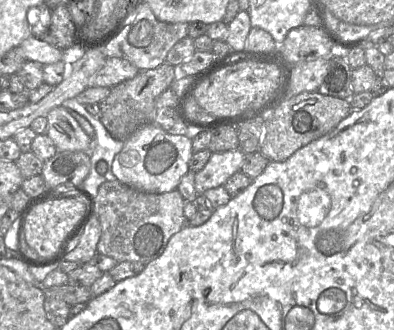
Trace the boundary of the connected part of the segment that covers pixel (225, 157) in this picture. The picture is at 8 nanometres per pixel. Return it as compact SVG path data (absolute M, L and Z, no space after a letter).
M240 150L212 153L207 164L195 174L195 189L198 195L224 186L236 172L241 171L245 154Z

